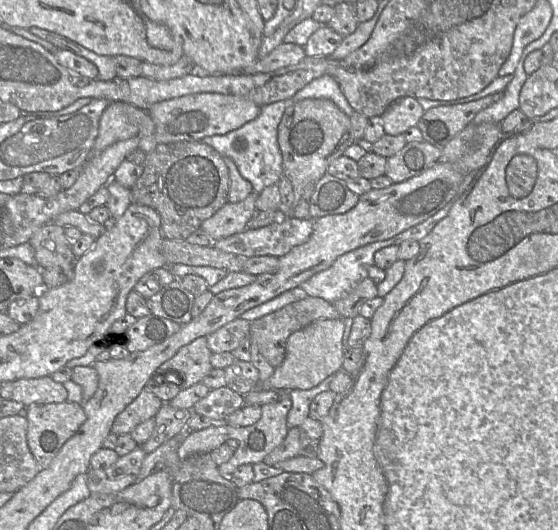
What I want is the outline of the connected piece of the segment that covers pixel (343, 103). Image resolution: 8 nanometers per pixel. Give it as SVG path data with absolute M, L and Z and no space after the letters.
M323 75L312 80L304 88L299 90L291 100L293 102L308 98L329 99L333 101L348 116L357 112L342 93L339 83L329 75Z

